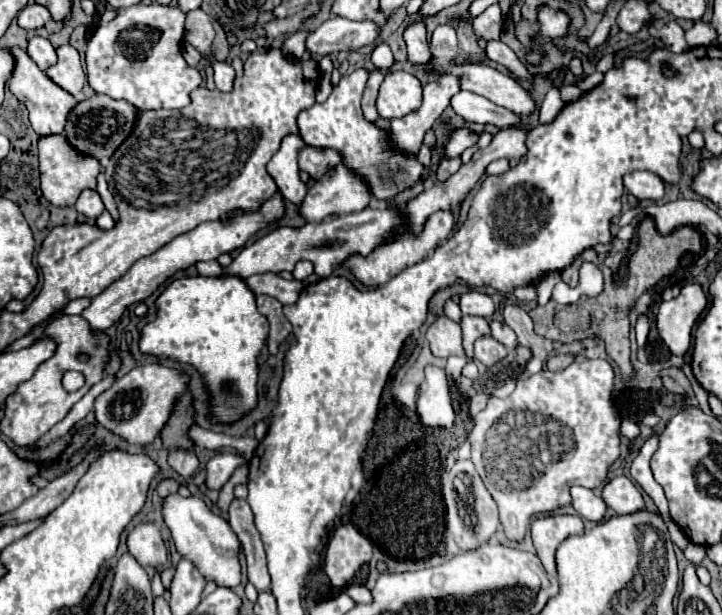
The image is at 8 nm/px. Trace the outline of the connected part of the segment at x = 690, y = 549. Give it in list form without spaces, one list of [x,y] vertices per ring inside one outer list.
[[[688,543],[688,547],[684,549],[684,557],[694,563],[694,565],[700,565],[700,561],[706,557],[706,549],[702,545],[694,545],[694,543]]]

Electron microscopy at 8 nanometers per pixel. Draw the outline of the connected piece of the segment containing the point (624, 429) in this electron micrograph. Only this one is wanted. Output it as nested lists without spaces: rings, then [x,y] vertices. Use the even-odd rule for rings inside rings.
[[[622,421],[620,423],[620,435],[624,435],[626,439],[636,439],[640,435],[640,427],[634,421]]]

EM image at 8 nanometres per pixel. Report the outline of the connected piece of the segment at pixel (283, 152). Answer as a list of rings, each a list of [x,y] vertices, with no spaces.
[[[288,133],[282,139],[280,149],[274,153],[274,157],[266,165],[270,177],[278,185],[278,191],[286,199],[290,199],[294,205],[298,205],[306,195],[306,185],[302,183],[300,169],[298,169],[298,153],[302,145],[304,141],[296,133]]]

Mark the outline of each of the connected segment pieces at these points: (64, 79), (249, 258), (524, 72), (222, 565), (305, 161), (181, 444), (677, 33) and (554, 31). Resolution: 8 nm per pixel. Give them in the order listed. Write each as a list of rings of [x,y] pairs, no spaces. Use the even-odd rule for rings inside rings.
[[[60,45],[56,47],[56,53],[58,53],[58,63],[46,69],[46,75],[68,93],[78,95],[82,91],[82,85],[86,83],[86,73],[80,65],[78,51],[72,45]]]
[[[514,125],[500,129],[492,143],[486,149],[478,149],[470,163],[462,165],[454,175],[450,175],[446,181],[434,181],[434,185],[426,185],[426,189],[410,199],[404,207],[388,207],[388,205],[368,205],[362,211],[340,215],[340,217],[328,217],[320,223],[306,223],[302,227],[276,227],[268,231],[264,237],[254,241],[252,245],[244,247],[232,261],[230,267],[224,269],[224,273],[238,275],[242,279],[248,279],[256,273],[280,273],[280,271],[292,271],[294,265],[302,259],[310,261],[314,265],[314,273],[318,277],[328,277],[334,267],[342,265],[348,257],[370,255],[378,245],[384,245],[392,241],[398,235],[414,233],[420,235],[426,221],[436,211],[456,211],[460,201],[468,195],[468,191],[476,185],[476,181],[482,177],[486,165],[494,159],[520,159],[526,155],[526,125]]]
[[[488,41],[486,43],[486,55],[494,63],[504,65],[518,81],[530,81],[532,79],[530,71],[522,65],[522,61],[516,57],[516,53],[508,45],[504,45],[502,41]]]
[[[174,493],[162,499],[162,517],[166,527],[172,533],[178,553],[190,559],[206,579],[212,579],[218,585],[230,587],[230,589],[240,583],[240,561],[238,561],[240,541],[222,515],[214,513],[198,497],[184,499],[178,493]]]
[[[302,149],[302,171],[306,171],[312,179],[320,179],[328,169],[340,163],[338,153],[322,153],[320,149]]]
[[[180,395],[180,399],[174,403],[174,409],[166,421],[166,425],[160,431],[162,445],[166,449],[192,449],[192,441],[186,437],[188,427],[192,425],[192,413],[190,413],[190,395]]]
[[[676,21],[666,23],[660,30],[656,29],[653,23],[650,22],[647,24],[647,28],[650,35],[661,40],[664,43],[664,47],[668,47],[670,51],[680,53],[680,51],[686,51],[688,49],[688,43],[684,39],[684,29]]]
[[[542,7],[540,13],[538,13],[538,21],[540,21],[540,37],[562,41],[566,37],[566,33],[568,33],[570,19],[562,11]]]

